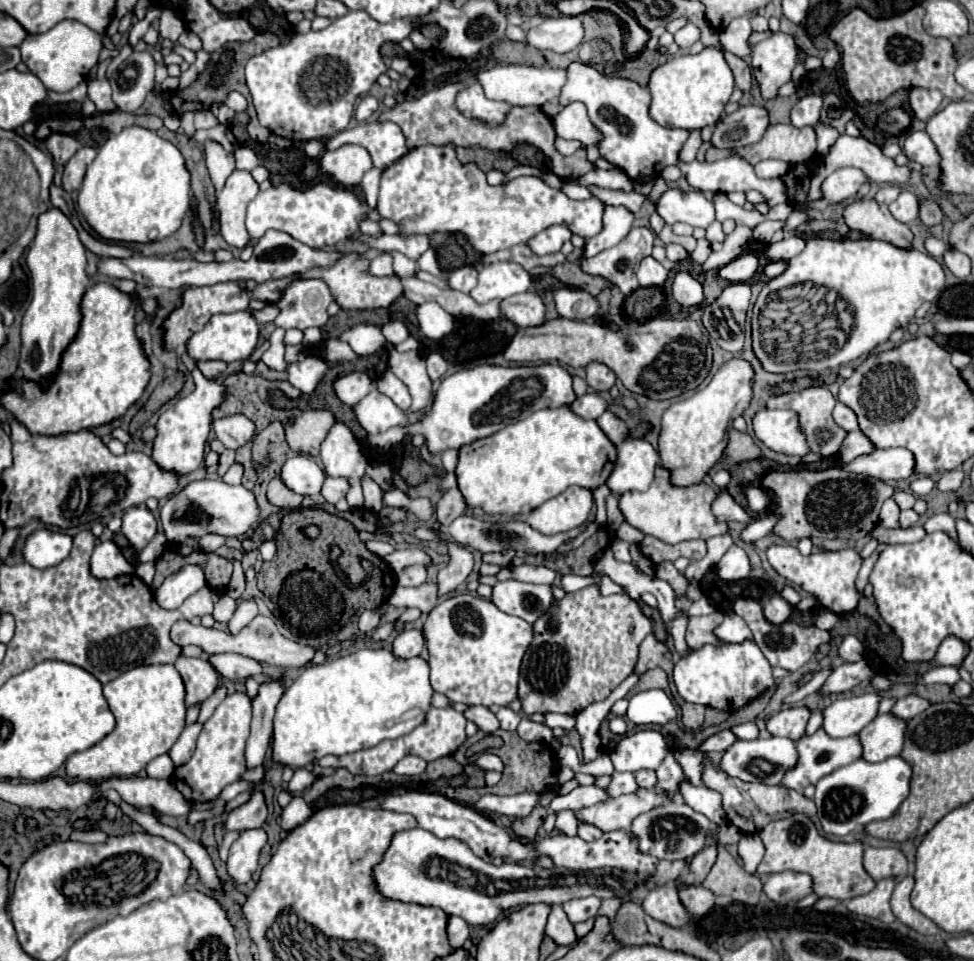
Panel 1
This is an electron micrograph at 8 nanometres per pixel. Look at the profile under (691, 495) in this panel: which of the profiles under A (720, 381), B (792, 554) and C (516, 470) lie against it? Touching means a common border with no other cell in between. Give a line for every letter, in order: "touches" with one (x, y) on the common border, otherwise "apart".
A: touches (675, 482)
B: apart
C: apart

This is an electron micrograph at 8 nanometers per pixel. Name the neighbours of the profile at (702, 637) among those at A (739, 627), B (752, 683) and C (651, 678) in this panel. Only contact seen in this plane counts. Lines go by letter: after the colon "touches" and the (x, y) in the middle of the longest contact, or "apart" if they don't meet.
A: touches (716, 628)
B: touches (708, 644)
C: apart

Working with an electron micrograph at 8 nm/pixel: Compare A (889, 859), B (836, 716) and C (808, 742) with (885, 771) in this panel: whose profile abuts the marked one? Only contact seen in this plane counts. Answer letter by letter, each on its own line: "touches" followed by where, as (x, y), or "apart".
A: apart
B: apart
C: touches (837, 769)

